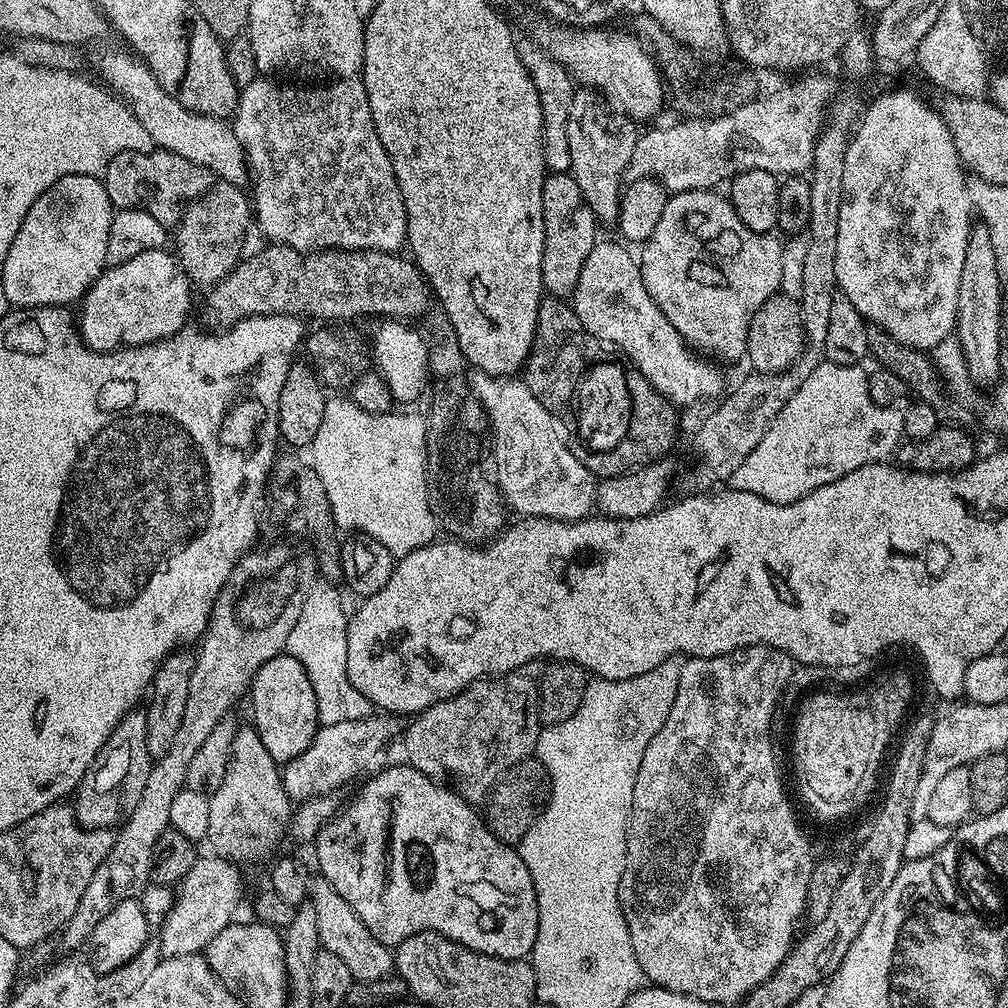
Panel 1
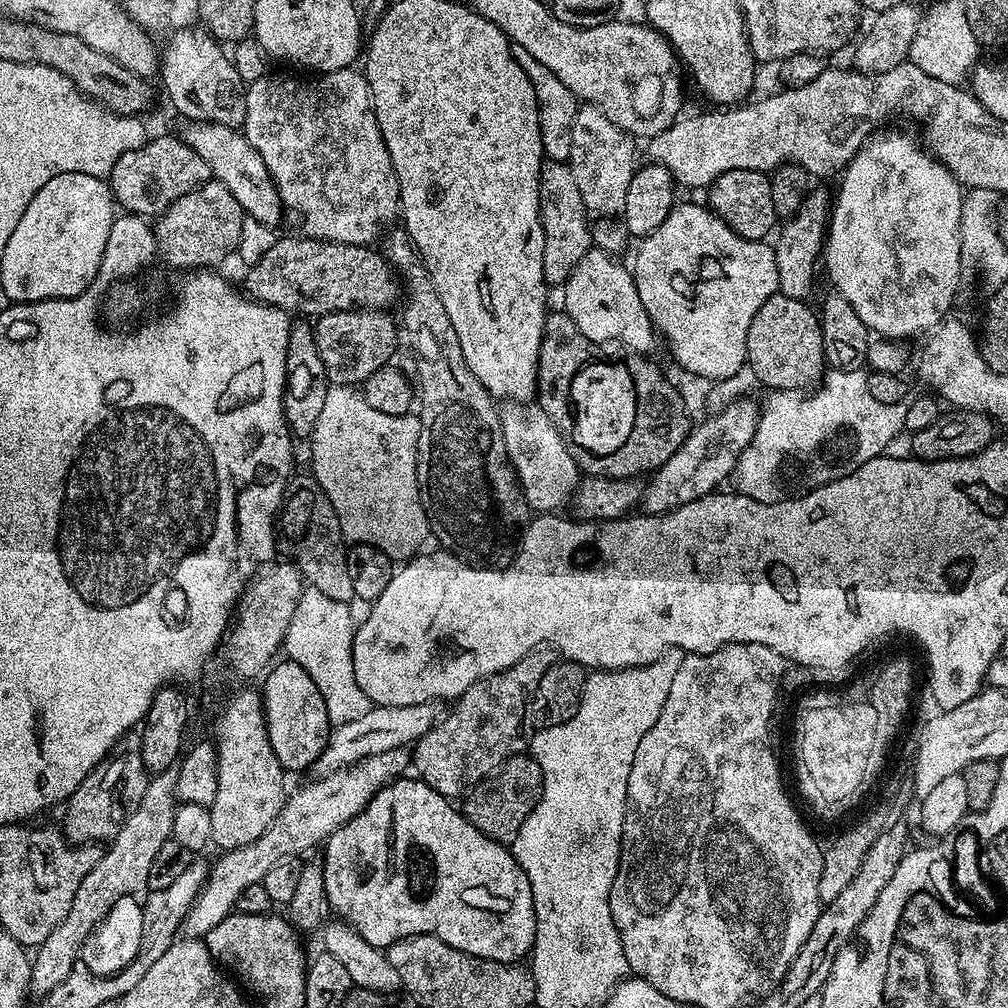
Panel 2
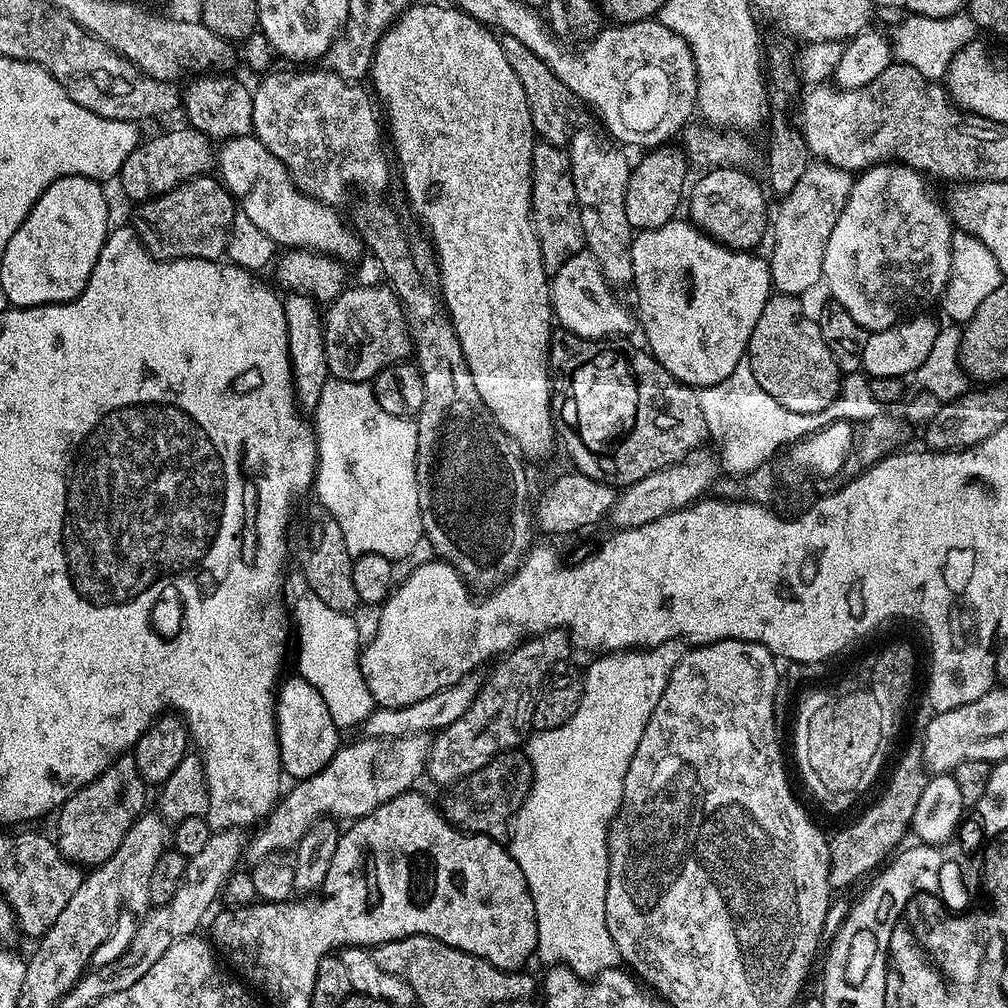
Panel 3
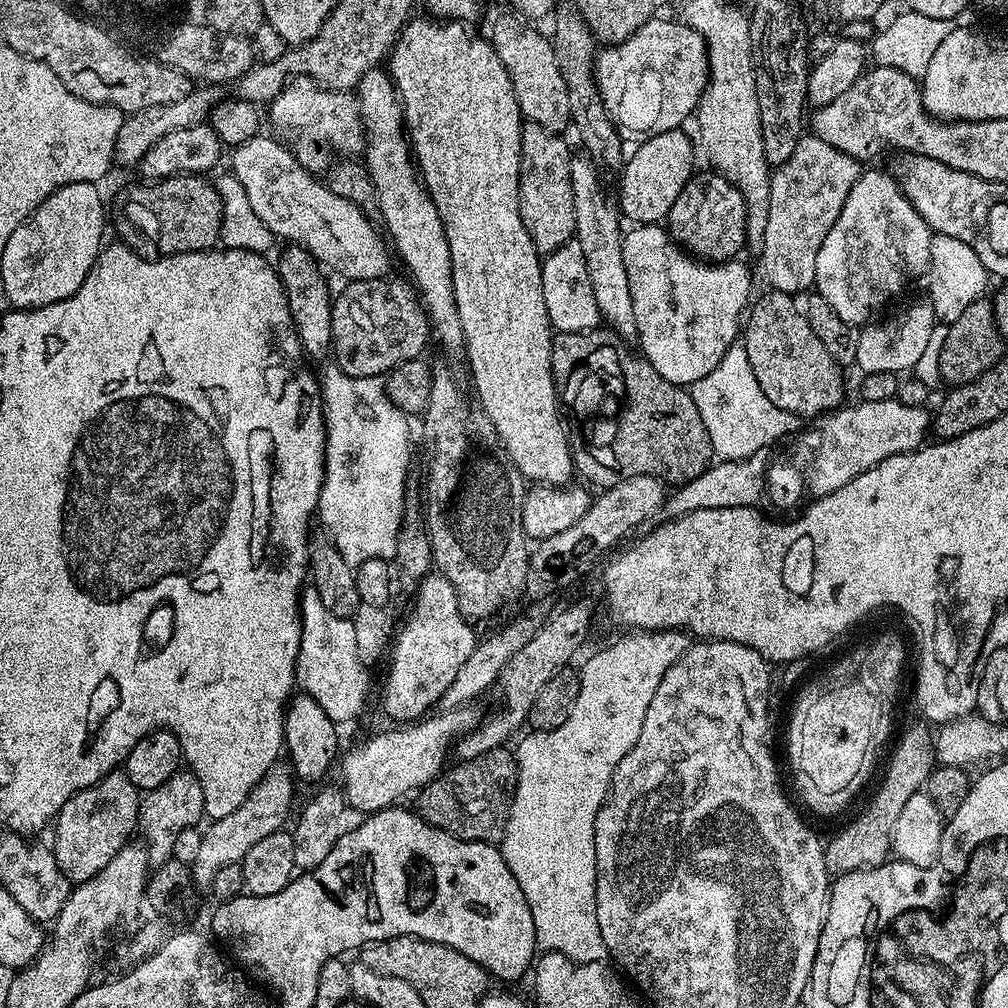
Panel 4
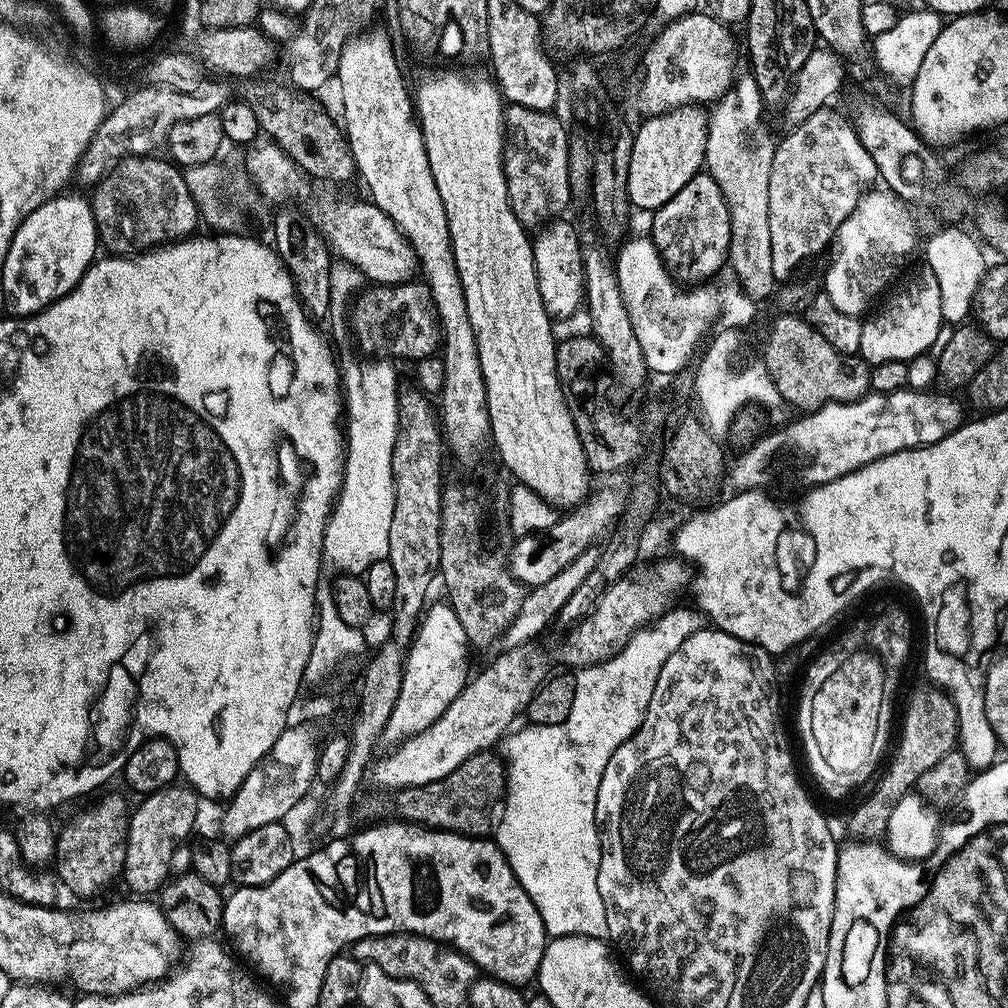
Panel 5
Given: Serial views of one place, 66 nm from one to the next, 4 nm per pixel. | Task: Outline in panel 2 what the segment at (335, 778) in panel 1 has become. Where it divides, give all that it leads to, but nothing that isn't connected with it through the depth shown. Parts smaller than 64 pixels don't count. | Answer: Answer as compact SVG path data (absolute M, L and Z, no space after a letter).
M428 701L414 706L373 705L371 710L351 722L335 725L330 731L323 752L313 764L315 775L328 776L338 769L348 768L364 757L385 753L387 750L405 749L424 737L438 719L437 705Z

